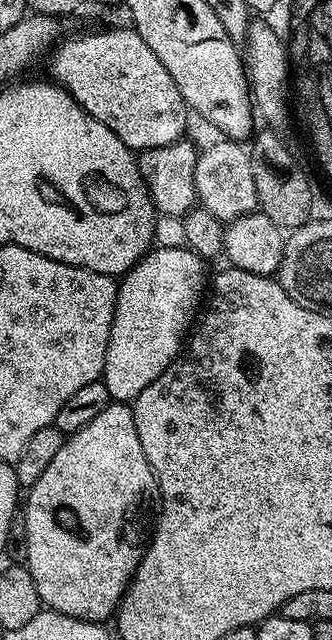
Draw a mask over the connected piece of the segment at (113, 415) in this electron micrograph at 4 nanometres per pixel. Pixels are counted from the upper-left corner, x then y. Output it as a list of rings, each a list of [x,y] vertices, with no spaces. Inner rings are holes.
[[[111,403],[80,431],[63,440],[60,452],[24,497],[27,515],[26,570],[36,582],[43,606],[76,619],[106,623],[117,614],[118,604],[146,554],[159,500],[158,480],[140,447],[134,411],[129,404]]]

